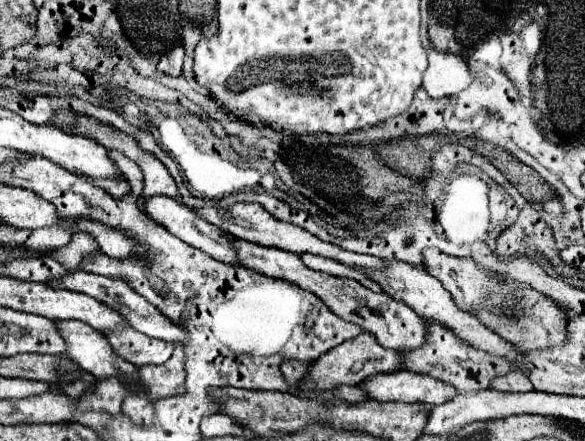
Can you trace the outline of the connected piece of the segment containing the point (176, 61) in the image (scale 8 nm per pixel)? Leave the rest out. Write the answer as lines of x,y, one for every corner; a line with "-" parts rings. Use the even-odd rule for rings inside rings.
175,46
169,54
161,56
161,60
159,60
159,64
157,64
157,70
163,72
163,74
167,74
167,76
181,76
183,56
185,56
183,46

